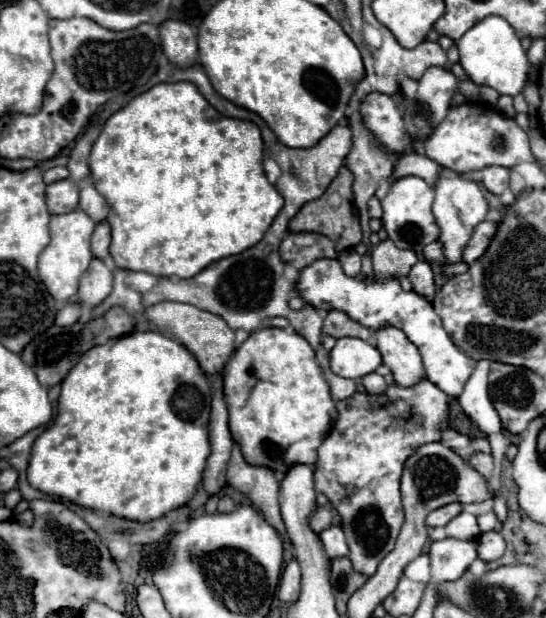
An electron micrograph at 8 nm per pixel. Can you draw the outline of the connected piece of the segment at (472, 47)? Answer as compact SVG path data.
M487 16L485 20L477 22L471 30L467 30L461 40L457 42L459 48L459 64L463 66L465 74L479 86L491 86L499 94L515 96L523 90L527 80L527 54L521 48L515 30L499 16Z

